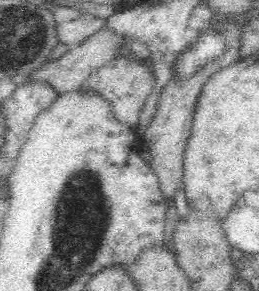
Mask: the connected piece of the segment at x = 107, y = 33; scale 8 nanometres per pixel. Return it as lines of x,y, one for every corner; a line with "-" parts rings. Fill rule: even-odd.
103,27
95,34
88,36
81,44
69,47
59,59
46,63
41,69
31,73
26,81
44,80
52,86
56,95
77,90
86,81
86,78
89,78
94,71
111,61
113,56
119,53
119,45
123,42
123,37
127,37
126,34
117,34
110,28

